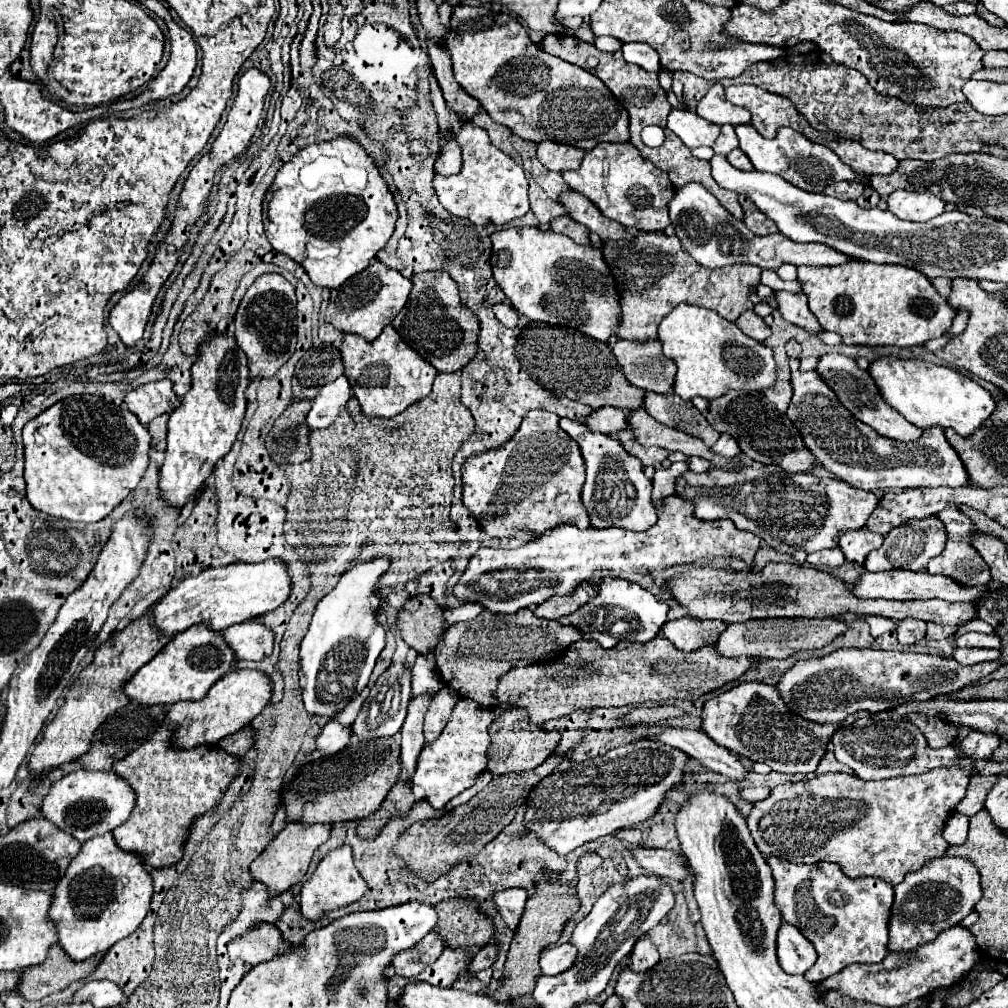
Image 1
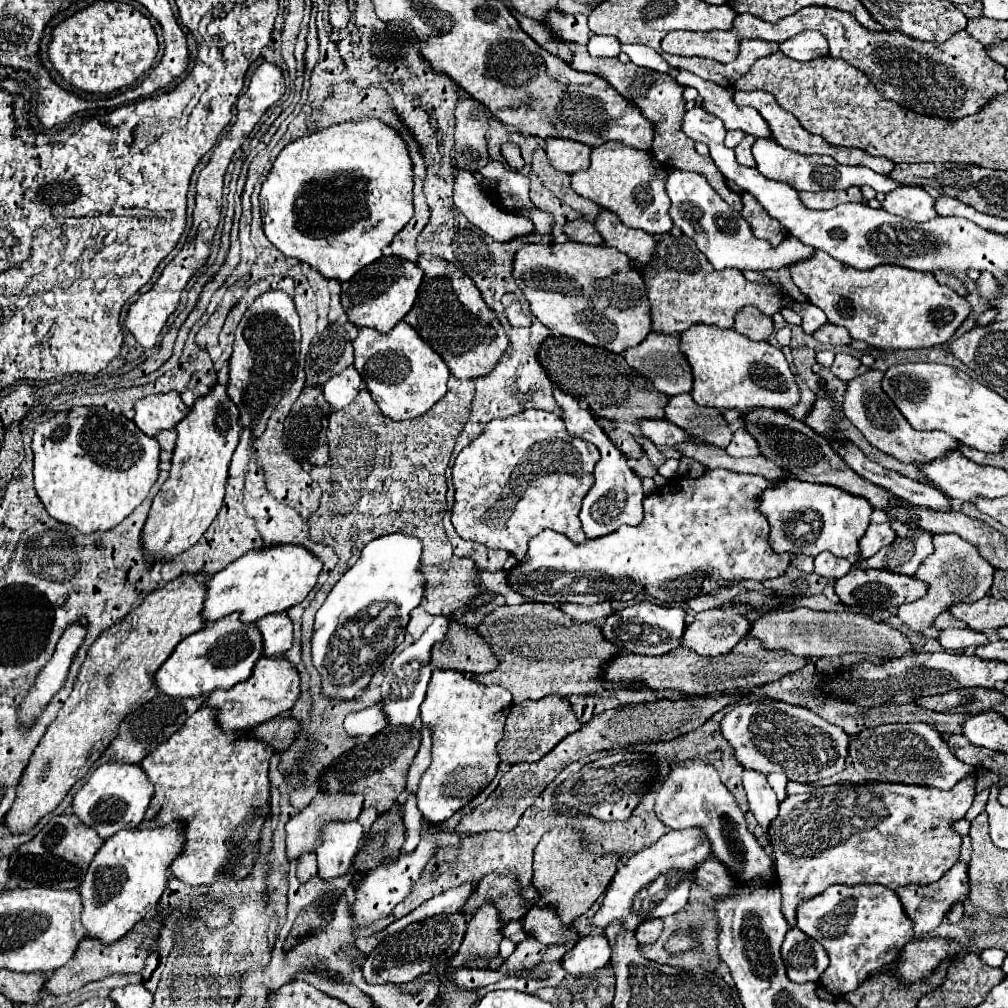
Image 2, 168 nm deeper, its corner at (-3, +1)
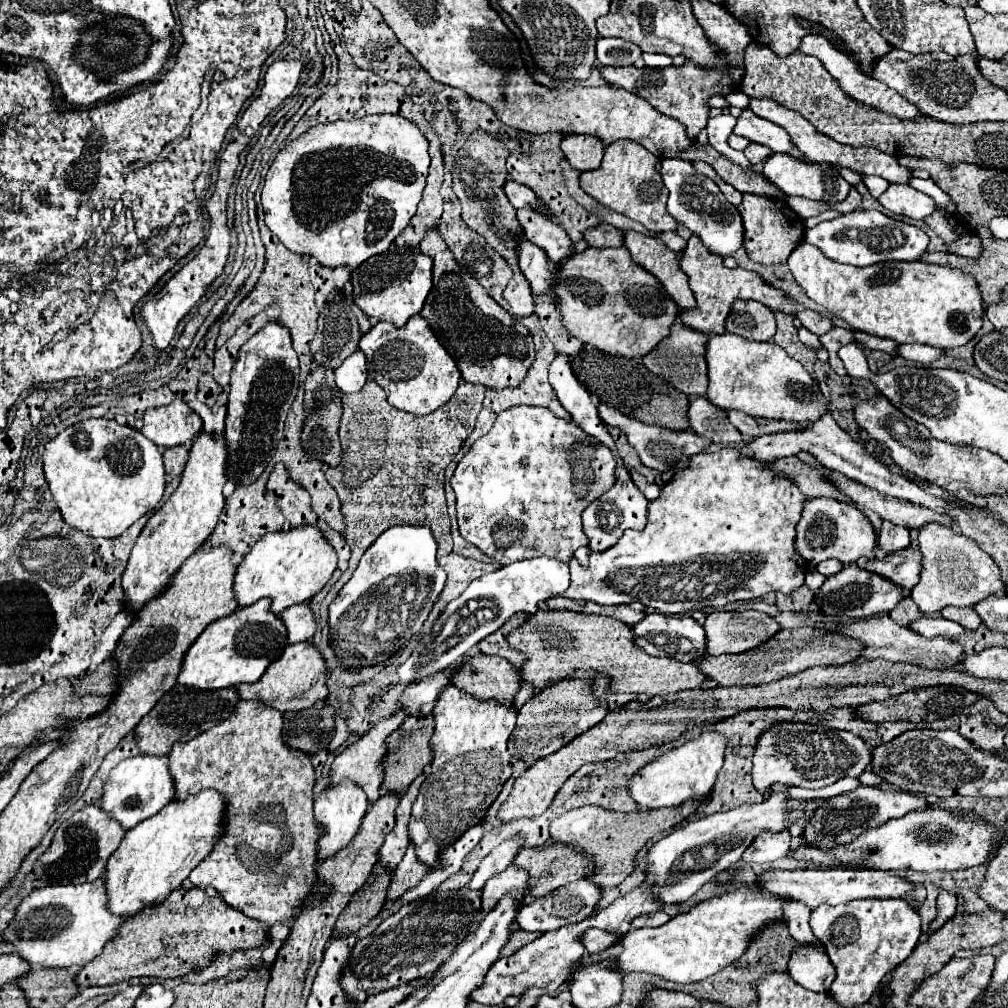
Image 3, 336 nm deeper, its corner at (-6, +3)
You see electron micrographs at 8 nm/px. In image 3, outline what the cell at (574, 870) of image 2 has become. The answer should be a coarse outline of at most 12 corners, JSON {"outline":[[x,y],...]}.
{"outline":[[701,803],[659,811],[573,809],[551,839],[595,855],[587,877],[617,887],[657,833],[679,827]]}

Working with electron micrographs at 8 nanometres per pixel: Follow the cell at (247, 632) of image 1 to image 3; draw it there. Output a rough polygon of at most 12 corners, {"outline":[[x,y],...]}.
{"outline":[[309,603],[291,605],[281,613],[289,643],[315,635],[315,613]]}

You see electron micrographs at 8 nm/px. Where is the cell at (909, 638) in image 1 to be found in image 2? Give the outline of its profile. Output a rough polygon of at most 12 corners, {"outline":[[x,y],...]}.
{"outline":[[956,535],[916,571],[928,595],[898,617],[922,633],[948,605],[988,595],[994,567]]}

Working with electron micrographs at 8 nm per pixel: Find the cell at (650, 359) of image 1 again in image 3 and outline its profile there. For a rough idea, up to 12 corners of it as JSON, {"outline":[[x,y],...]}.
{"outline":[[679,319],[643,365],[683,391],[707,393],[707,339]]}

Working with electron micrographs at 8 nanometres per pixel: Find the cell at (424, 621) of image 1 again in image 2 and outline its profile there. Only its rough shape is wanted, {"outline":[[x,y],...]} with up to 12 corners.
{"outline":[[452,621],[432,647],[432,667],[486,673],[488,643]]}

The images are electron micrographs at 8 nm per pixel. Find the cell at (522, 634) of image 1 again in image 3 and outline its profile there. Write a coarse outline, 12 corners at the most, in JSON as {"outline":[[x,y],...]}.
{"outline":[[537,611],[509,637],[523,687],[587,667],[611,691],[697,689],[695,663],[651,657],[623,621]]}

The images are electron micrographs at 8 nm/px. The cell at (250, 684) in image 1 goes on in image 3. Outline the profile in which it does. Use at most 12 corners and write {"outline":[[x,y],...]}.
{"outline":[[295,643],[253,685],[237,687],[279,711],[325,701],[327,665]]}

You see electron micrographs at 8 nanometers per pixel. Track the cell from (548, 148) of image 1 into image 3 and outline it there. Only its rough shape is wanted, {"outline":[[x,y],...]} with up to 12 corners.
{"outline":[[567,135],[561,141],[571,167],[597,169],[603,141],[591,135]]}

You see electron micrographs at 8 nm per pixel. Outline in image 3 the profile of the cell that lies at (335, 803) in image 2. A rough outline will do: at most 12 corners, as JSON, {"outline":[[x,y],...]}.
{"outline":[[405,711],[377,721],[335,757],[331,783],[353,779],[371,803],[383,783],[385,739]]}

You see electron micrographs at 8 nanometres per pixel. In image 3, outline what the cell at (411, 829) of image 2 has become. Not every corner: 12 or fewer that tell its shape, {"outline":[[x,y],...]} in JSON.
{"outline":[[409,847],[391,877],[385,903],[417,887],[427,867]]}

